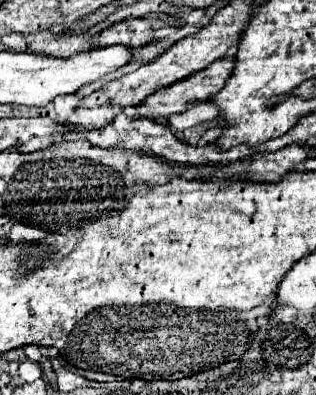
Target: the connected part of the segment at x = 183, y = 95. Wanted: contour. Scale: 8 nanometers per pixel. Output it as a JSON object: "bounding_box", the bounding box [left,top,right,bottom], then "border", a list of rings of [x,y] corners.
{"bounding_box":[136,58,236,124],"border":[[[224,58],[224,60],[216,60],[216,64],[210,64],[204,72],[196,72],[192,76],[188,76],[188,80],[180,80],[172,86],[162,88],[160,92],[154,92],[152,96],[148,96],[144,100],[144,104],[140,104],[136,110],[138,110],[138,116],[144,116],[144,118],[150,118],[150,120],[158,120],[158,122],[164,122],[168,124],[168,118],[176,112],[186,112],[190,110],[190,102],[206,102],[210,100],[216,92],[222,90],[222,80],[230,78],[232,70],[234,70],[234,64],[236,64],[236,58]]]}

